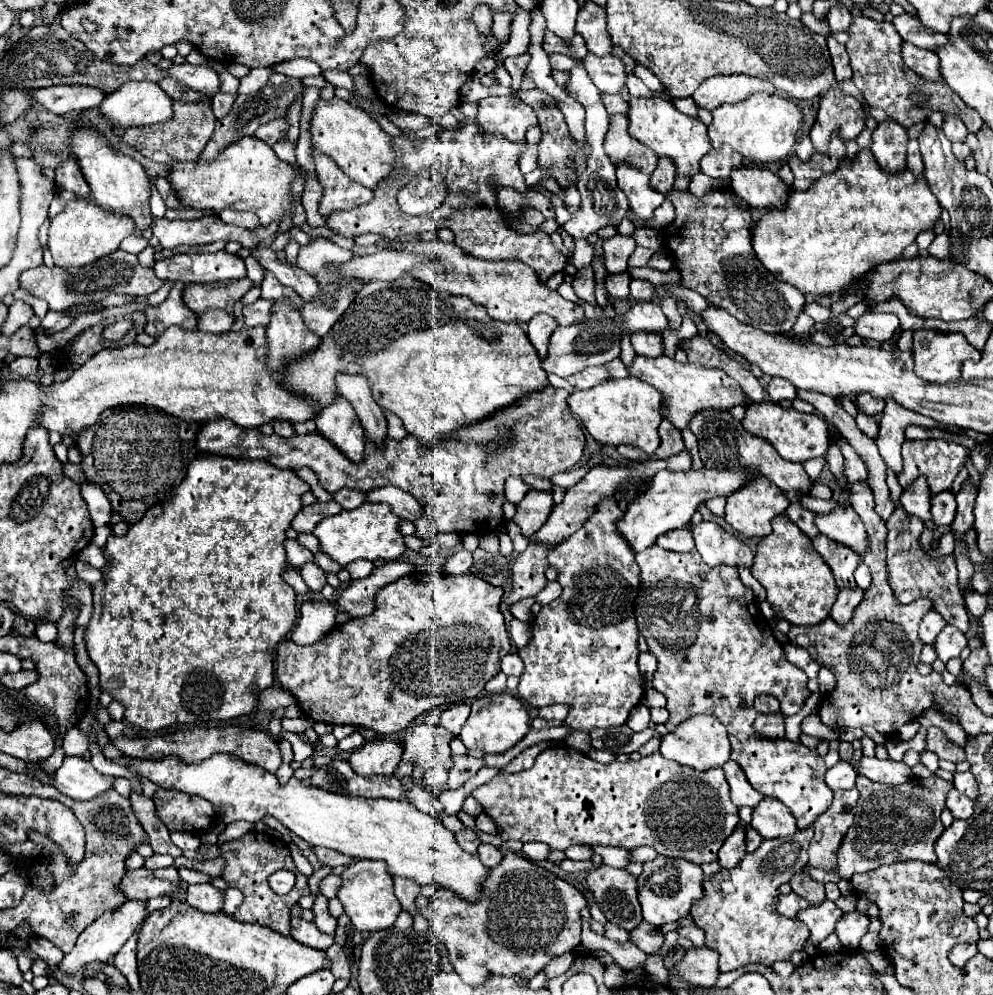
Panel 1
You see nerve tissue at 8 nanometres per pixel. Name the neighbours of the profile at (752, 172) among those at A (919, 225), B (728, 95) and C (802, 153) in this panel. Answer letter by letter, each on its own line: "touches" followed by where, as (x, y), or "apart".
A: touches (784, 202)
B: apart
C: apart

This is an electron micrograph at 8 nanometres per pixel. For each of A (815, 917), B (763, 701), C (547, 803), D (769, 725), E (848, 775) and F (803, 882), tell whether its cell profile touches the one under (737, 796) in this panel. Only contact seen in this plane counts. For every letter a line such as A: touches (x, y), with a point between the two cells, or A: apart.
A: apart
B: apart
C: touches (729, 788)
D: apart
E: apart
F: apart

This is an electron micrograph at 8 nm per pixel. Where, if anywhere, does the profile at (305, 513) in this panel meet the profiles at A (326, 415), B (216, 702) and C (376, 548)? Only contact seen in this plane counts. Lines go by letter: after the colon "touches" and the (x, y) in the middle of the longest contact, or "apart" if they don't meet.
A: apart
B: touches (295, 515)
C: touches (326, 517)

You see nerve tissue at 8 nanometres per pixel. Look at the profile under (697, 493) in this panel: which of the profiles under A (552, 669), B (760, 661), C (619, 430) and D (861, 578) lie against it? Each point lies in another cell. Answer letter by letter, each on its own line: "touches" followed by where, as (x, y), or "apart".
A: touches (623, 535)
B: touches (646, 548)
C: apart
D: apart

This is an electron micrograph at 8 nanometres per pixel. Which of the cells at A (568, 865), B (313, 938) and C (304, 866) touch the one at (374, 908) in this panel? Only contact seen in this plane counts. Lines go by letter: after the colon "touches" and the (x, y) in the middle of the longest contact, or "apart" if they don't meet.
A: apart
B: apart
C: apart

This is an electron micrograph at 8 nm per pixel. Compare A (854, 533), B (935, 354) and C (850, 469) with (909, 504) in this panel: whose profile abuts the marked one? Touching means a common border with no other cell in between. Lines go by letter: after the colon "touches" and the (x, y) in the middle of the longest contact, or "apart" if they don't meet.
A: apart
B: apart
C: apart

